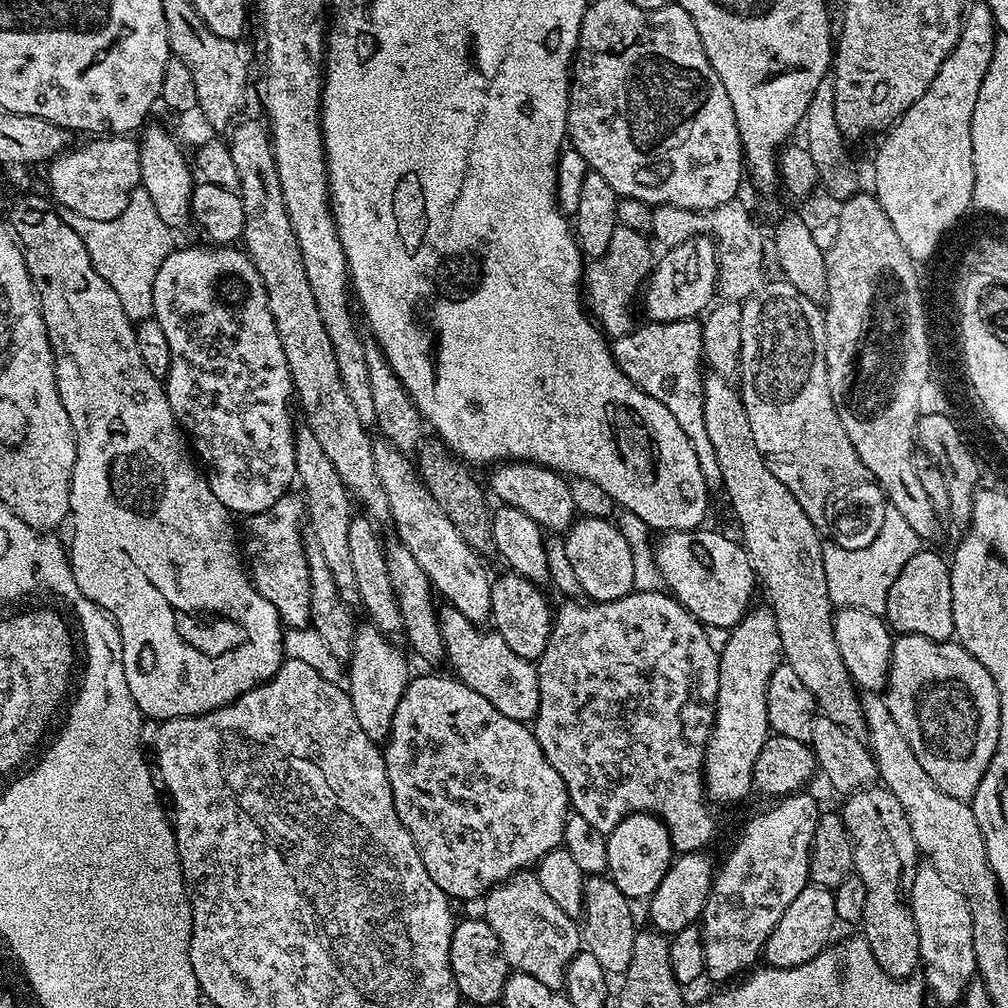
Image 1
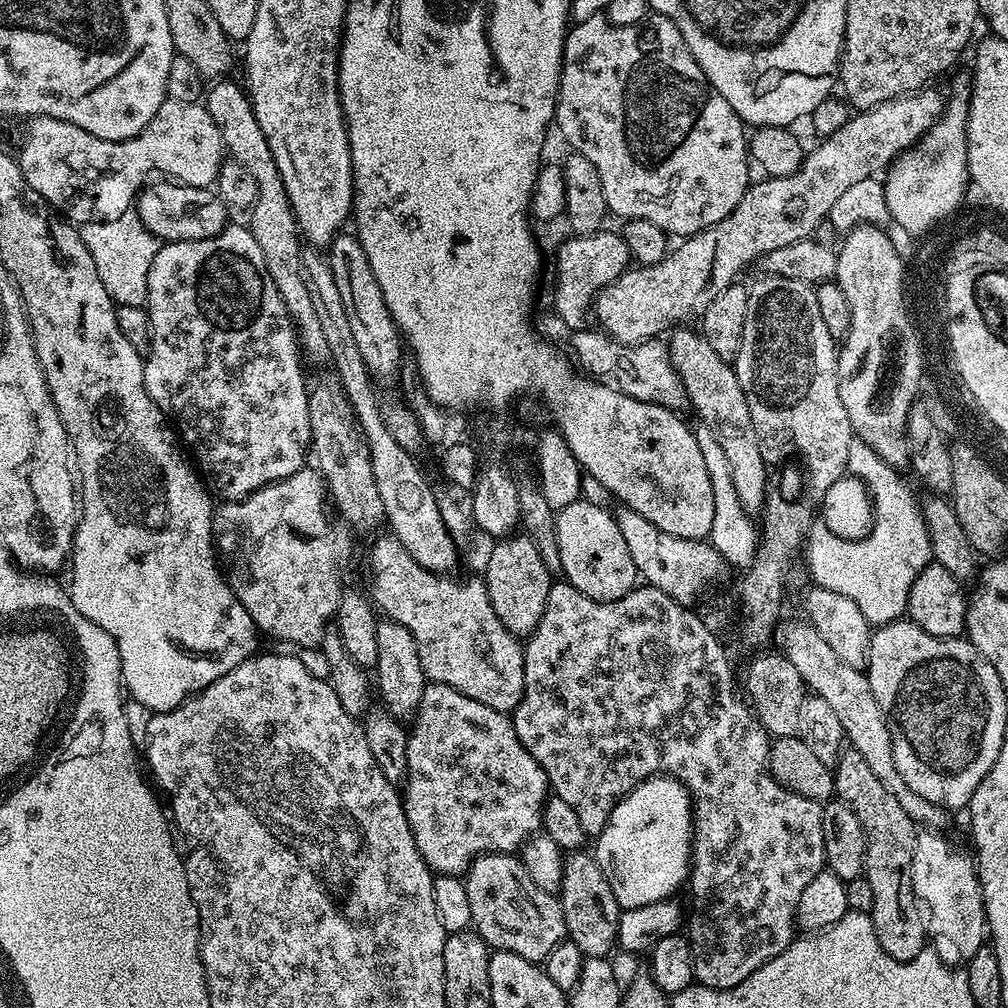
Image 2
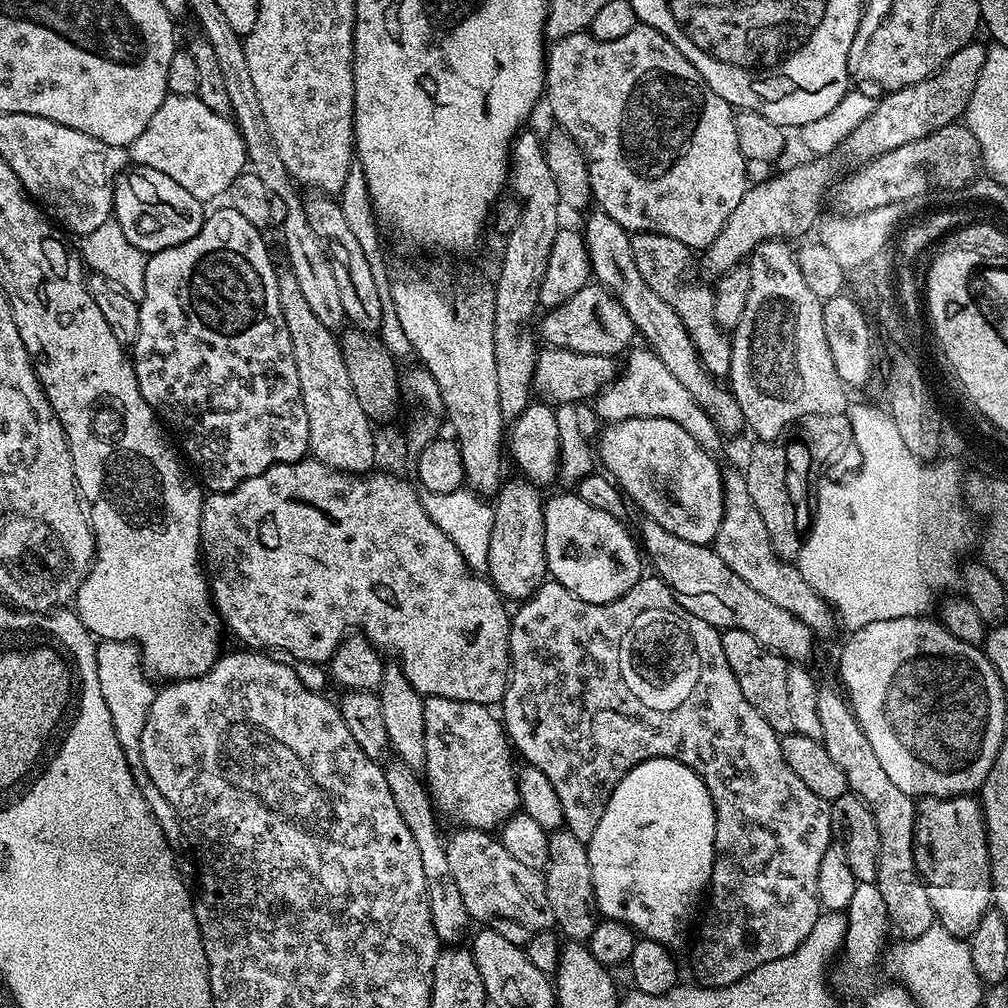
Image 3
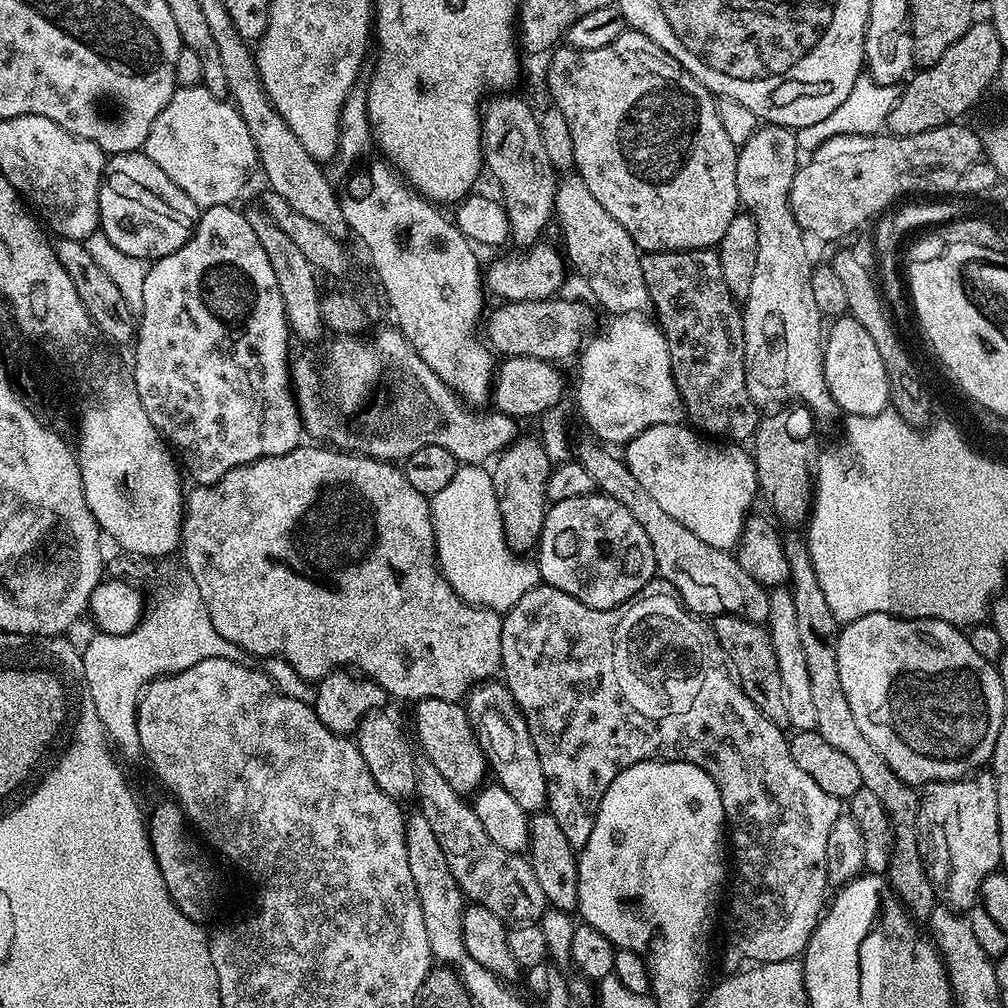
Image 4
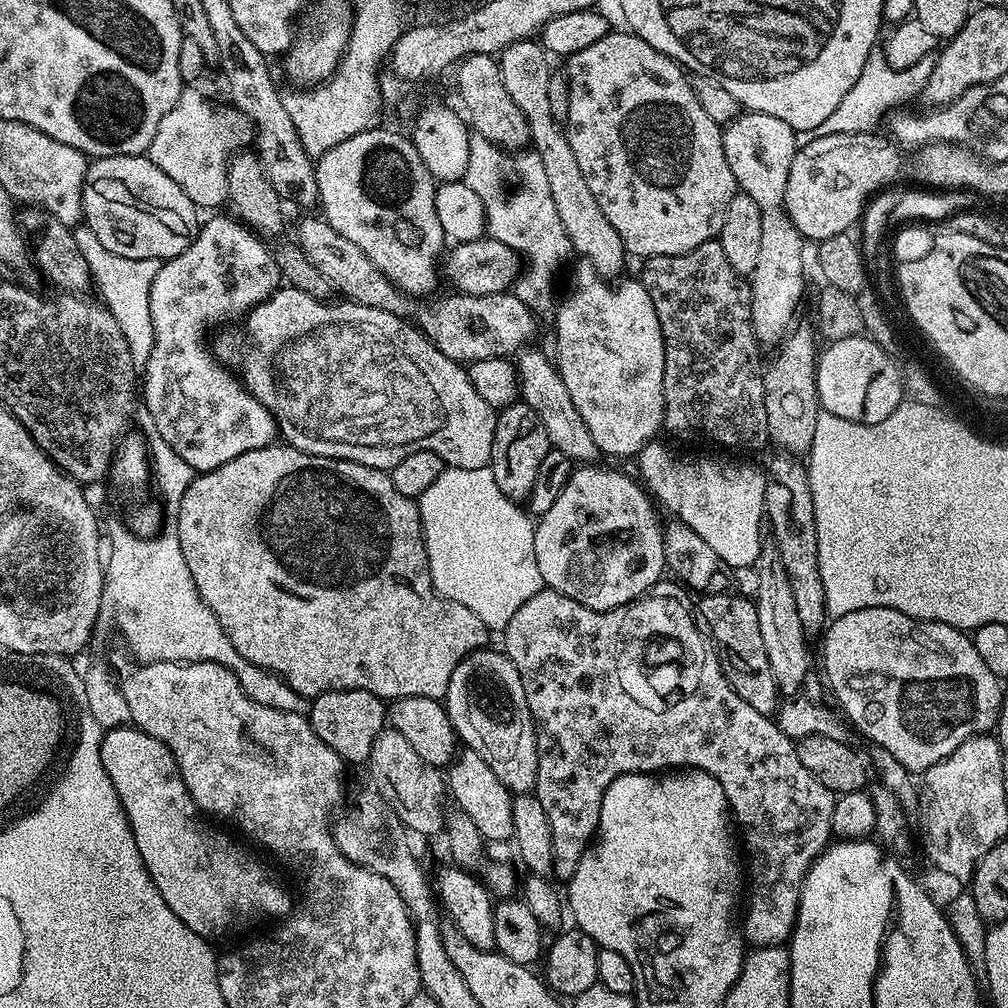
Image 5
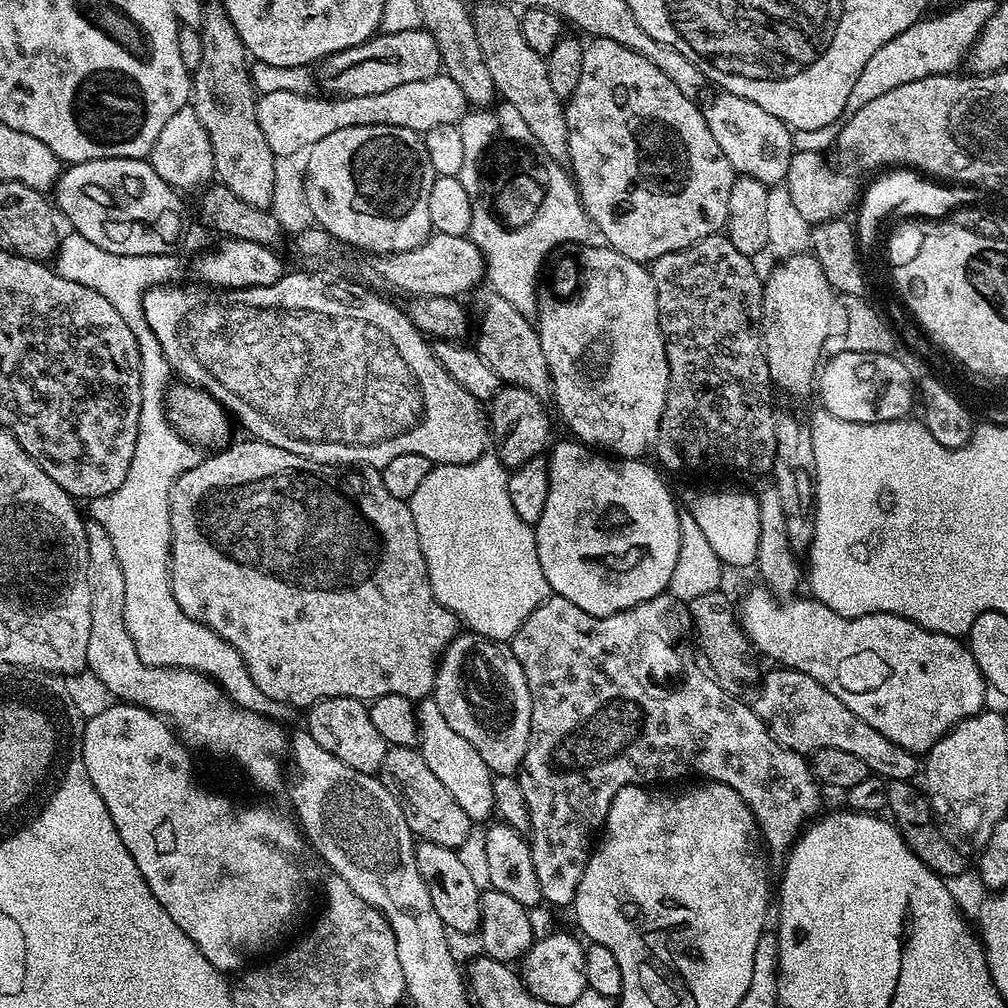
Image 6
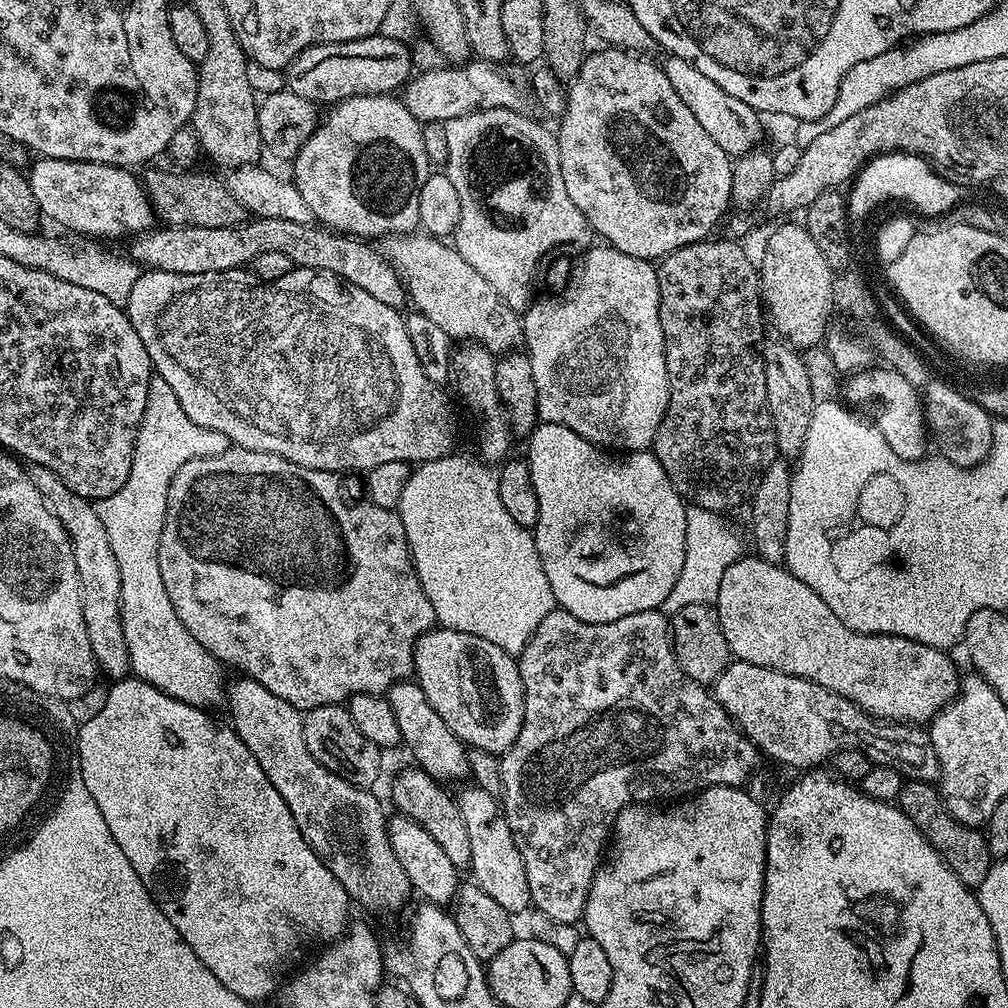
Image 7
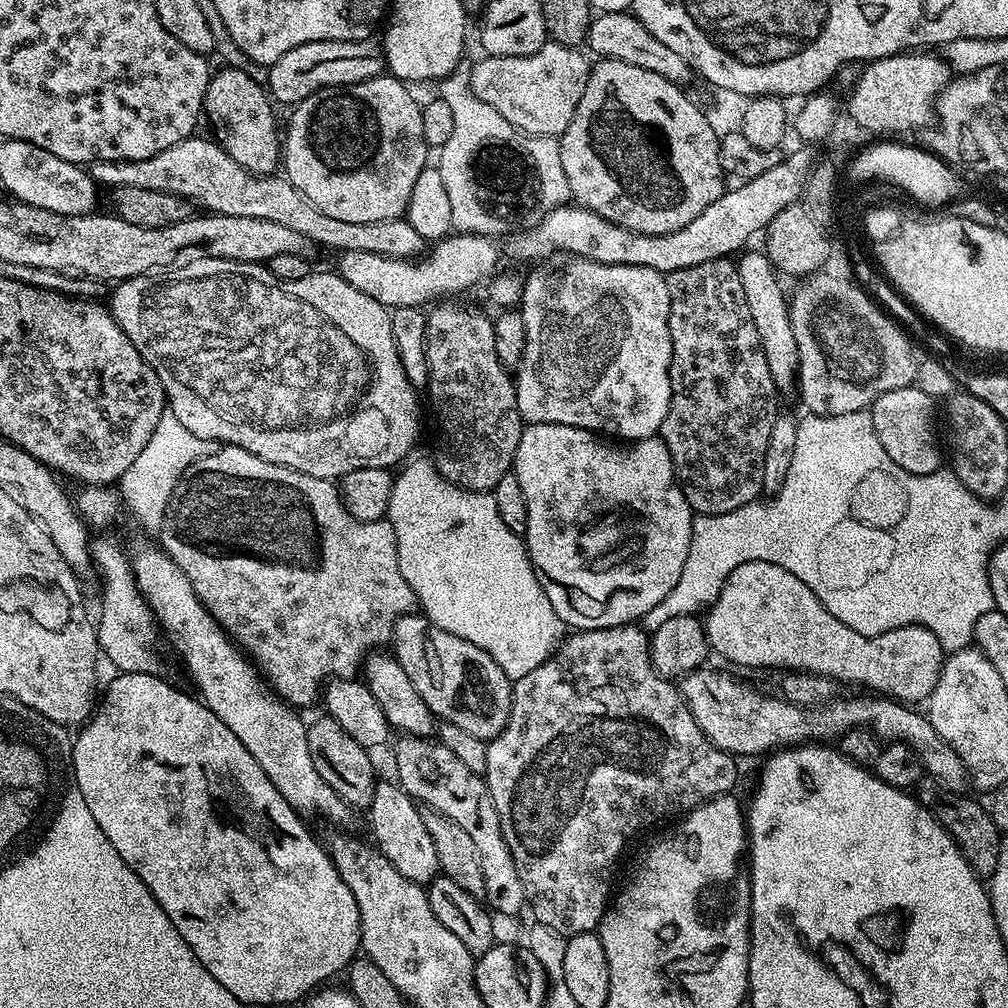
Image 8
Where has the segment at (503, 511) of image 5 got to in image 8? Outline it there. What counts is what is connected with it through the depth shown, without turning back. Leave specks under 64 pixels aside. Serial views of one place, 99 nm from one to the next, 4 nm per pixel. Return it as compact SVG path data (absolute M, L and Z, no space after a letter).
M409 459L399 469L400 476L398 472L393 479L390 506L386 517L392 523L394 538L398 542L398 570L402 574L402 578L406 578L410 590L414 590L419 611L427 616L430 622L434 622L434 626L438 626L458 638L466 638L466 642L474 642L474 646L486 650L486 654L490 654L490 658L494 658L494 662L498 662L498 666L502 666L502 670L508 675L509 680L514 682L518 678L530 674L530 670L534 670L534 666L540 666L544 660L552 657L553 652L556 651L566 635L566 625L563 620L558 618L554 606L550 606L550 598L546 598L544 588L540 585L540 577L533 569L532 559L528 557L525 541L518 534L514 534L514 530L509 530L506 522L502 522L501 516L498 515L498 502L494 502L492 493L459 488L457 484L449 482L438 471L431 459L416 459Z

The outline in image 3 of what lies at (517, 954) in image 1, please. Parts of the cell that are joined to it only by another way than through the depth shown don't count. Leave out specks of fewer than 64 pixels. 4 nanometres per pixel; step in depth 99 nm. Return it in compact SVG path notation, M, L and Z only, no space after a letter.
M463 826L455 831L446 840L446 859L450 861L454 882L458 882L462 902L466 902L469 921L476 923L477 920L477 925L494 930L502 934L502 938L510 938L510 942L521 946L527 945L534 934L549 931L554 921L543 875L530 870L530 866L522 866L492 832Z

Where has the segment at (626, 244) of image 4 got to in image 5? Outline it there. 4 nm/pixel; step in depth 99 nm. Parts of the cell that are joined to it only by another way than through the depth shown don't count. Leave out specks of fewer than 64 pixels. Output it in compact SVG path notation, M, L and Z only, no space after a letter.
M535 39L514 42L498 56L502 82L510 93L510 98L514 98L514 106L522 110L528 123L531 147L538 158L542 158L542 166L546 166L550 194L554 198L554 206L558 206L558 218L562 218L562 226L572 243L572 252L578 254L577 257L588 260L598 275L616 278L624 268L624 243L622 238L618 238L618 230L610 226L606 214L602 214L602 206L598 206L590 186L586 186L586 178L582 178L574 150L570 150L568 133L550 111L549 87L553 69L548 68L548 61L548 52Z

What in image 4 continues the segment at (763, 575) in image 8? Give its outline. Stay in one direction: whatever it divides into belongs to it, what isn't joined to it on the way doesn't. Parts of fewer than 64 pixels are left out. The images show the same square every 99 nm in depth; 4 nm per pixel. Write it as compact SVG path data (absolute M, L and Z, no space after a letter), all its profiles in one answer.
M866 614L862 618L858 618L854 622L843 625L840 630L840 637L838 638L838 678L842 678L842 690L846 694L846 702L850 702L850 711L854 713L854 719L858 721L858 726L862 730L862 734L866 734L868 739L873 745L874 750L878 750L878 754L882 754L882 758L886 758L886 762L890 766L890 770L894 770L894 774L898 774L898 778L902 778L906 783L913 786L923 786L926 784L933 784L934 782L942 782L943 780L963 780L965 776L975 773L977 770L983 769L985 765L991 761L992 751L998 742L998 730L1002 726L1002 718L1006 714L1004 708L1004 700L1006 694L1002 690L1002 682L1000 681L1000 673L997 665L991 660L982 658L982 654L978 654L978 650L974 650L971 639L967 635L964 636L959 627L954 624L947 624L941 620L909 620L903 616L891 616L890 614Z

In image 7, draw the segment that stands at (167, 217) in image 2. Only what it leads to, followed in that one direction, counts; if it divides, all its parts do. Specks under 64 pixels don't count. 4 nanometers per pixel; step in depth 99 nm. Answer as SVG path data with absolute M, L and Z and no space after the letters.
M40 158L37 161L32 172L27 173L30 190L34 190L41 213L54 223L72 232L85 232L88 238L135 238L157 223L158 217L152 211L152 204L135 171L117 168L115 164L91 164L85 160Z

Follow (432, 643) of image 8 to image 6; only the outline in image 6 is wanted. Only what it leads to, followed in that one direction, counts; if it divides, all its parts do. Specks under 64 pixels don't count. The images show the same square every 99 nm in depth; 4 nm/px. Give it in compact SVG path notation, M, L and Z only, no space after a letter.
M470 631L457 635L440 657L436 669L434 699L438 702L438 710L442 710L446 722L450 722L451 728L462 734L462 738L466 738L466 742L470 742L470 746L474 746L478 754L482 754L482 762L486 762L493 774L516 776L519 773L532 733L532 699L526 674L507 643L477 636Z

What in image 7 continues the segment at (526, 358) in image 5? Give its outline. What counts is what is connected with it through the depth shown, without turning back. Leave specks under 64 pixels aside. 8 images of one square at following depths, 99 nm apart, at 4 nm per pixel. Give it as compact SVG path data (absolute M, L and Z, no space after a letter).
M417 230L403 236L383 237L379 241L378 248L404 281L411 303L412 300L416 303L413 304L415 311L426 314L426 318L430 318L430 322L434 322L441 330L446 330L446 334L452 337L453 341L475 342L493 354L511 352L521 343L524 334L521 313L511 309L502 300L498 291L494 290L494 287L490 286L489 282L486 282L485 278L482 278L482 275L456 252L451 243Z

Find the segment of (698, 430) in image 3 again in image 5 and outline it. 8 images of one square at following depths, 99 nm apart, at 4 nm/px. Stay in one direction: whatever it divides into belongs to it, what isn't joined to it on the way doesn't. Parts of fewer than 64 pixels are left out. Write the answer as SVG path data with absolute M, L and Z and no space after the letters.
M581 259L579 263L576 289L564 301L561 299L555 309L554 335L558 342L555 365L562 382L566 382L566 390L570 390L574 410L582 414L582 422L586 422L586 430L598 442L601 453L605 457L635 457L664 423L664 339L658 314L654 314L654 302L650 302L650 294L646 294L639 279L612 283L598 275L588 260Z

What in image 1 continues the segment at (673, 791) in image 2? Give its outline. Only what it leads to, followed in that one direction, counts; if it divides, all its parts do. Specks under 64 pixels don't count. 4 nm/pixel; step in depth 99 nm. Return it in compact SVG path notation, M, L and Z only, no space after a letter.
M636 812L633 816L627 816L615 830L607 833L606 839L608 842L606 872L614 886L618 886L618 890L622 890L622 894L629 898L650 897L674 861L674 849L668 827L657 816L647 812Z

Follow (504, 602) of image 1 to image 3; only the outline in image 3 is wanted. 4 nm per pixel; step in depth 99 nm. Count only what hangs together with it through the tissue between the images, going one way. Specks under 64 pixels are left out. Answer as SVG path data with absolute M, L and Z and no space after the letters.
M527 478L520 480L505 479L500 485L499 492L494 497L494 511L492 514L492 529L490 530L490 550L488 551L488 566L486 576L495 586L505 601L523 602L540 589L548 576L548 563L546 562L546 550L544 539L544 505L545 497L540 497L541 489Z

